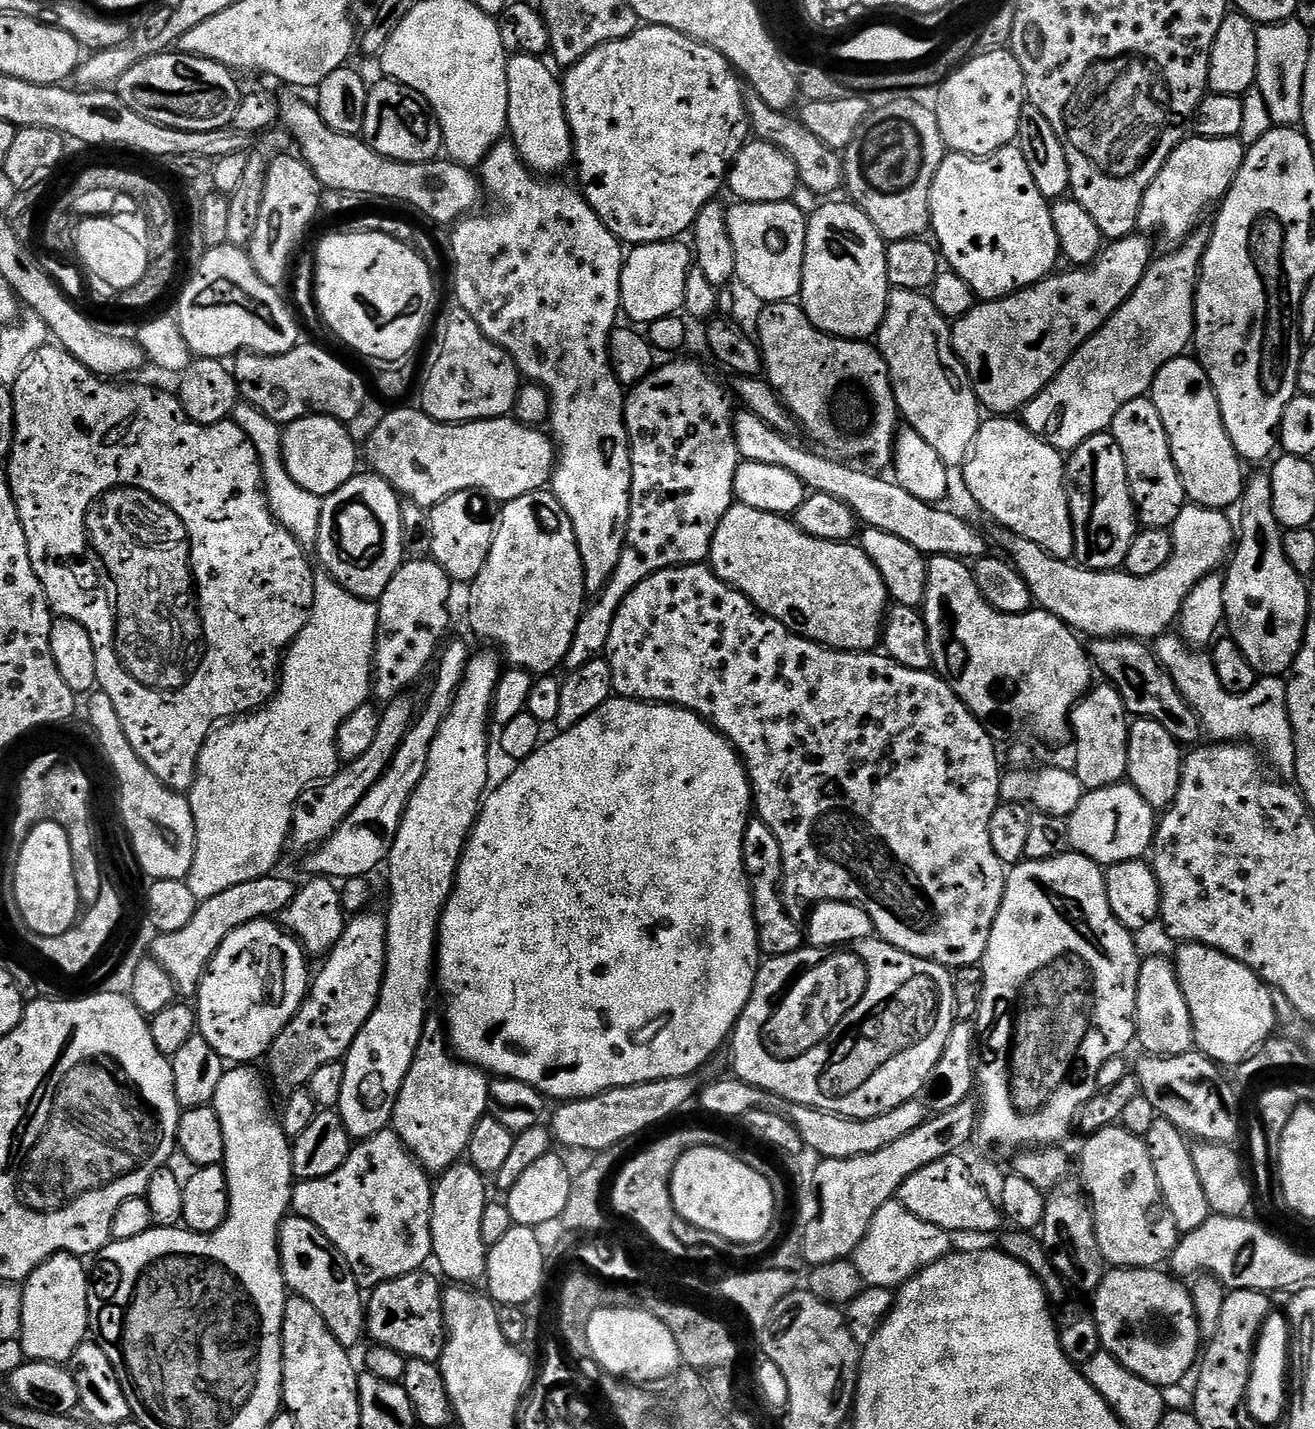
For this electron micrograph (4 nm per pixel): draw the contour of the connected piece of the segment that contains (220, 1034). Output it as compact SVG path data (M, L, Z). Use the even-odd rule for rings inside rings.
M275 919L255 920L246 926L238 926L233 932L226 934L222 946L218 946L218 950L213 954L208 967L204 969L204 977L200 980L199 990L196 991L194 1007L196 1010L196 1027L199 1035L204 1036L206 1042L210 1042L210 1046L220 1055L221 1060L231 1062L236 1066L248 1066L256 1062L252 1060L258 1059L259 1056L260 1059L267 1057L274 1038L278 1038L278 1034L282 1034L282 1030L294 1018L294 1014L302 1006L304 997L308 995L308 989L310 987L308 963L310 963L310 960L305 953L304 945L292 933L284 931L283 927Z

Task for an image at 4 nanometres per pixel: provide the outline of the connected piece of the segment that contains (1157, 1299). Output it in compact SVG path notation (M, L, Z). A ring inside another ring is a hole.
M1113 1267L1105 1271L1094 1293L1094 1315L1103 1351L1118 1358L1126 1370L1138 1374L1138 1378L1146 1378L1146 1382L1157 1384L1161 1390L1181 1383L1185 1379L1183 1376L1197 1367L1202 1352L1202 1337L1198 1318L1194 1314L1192 1293L1185 1285L1184 1288L1180 1285L1183 1283L1175 1275L1165 1272L1160 1268Z

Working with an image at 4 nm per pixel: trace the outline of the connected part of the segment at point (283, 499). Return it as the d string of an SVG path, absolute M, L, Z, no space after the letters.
M247 402L237 403L236 408L232 411L231 419L248 435L248 441L251 442L258 454L264 496L268 499L268 509L272 512L272 516L286 530L290 530L290 534L294 534L294 538L299 544L315 545L318 538L322 500L321 497L302 490L302 486L298 486L298 482L294 482L294 478L290 478L290 470L286 470L284 451L282 450L284 437L281 425L266 418L266 414L262 414L253 404Z

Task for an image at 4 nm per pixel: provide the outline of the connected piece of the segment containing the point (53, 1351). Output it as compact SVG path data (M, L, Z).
M59 1252L42 1262L23 1281L22 1326L18 1337L25 1357L38 1362L67 1365L74 1350L89 1335L88 1293L90 1272L84 1269L85 1261L68 1252Z

